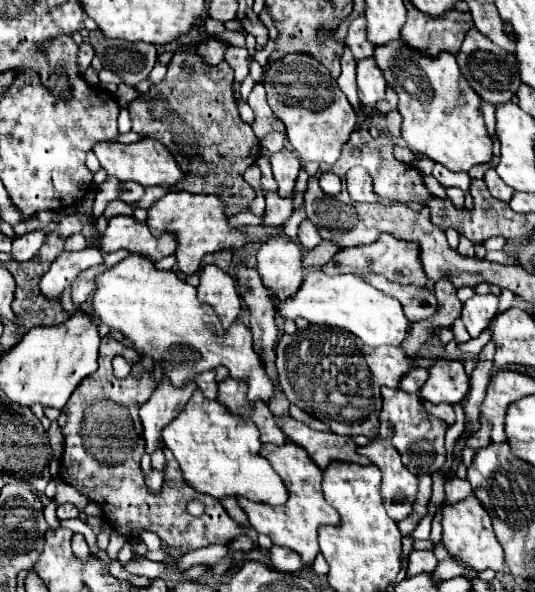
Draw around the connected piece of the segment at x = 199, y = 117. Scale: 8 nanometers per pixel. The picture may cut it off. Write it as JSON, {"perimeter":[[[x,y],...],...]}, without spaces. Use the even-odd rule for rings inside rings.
{"perimeter":[[[177,52],[167,64],[167,76],[163,82],[153,86],[145,98],[137,98],[129,104],[133,132],[141,136],[155,138],[167,146],[171,156],[177,160],[183,170],[183,180],[175,184],[173,190],[187,190],[195,194],[217,194],[227,204],[227,214],[247,212],[251,202],[255,200],[253,188],[243,180],[243,172],[261,156],[261,146],[251,126],[245,124],[237,112],[237,102],[233,94],[233,68],[223,60],[215,66],[197,58],[197,52]]]}

